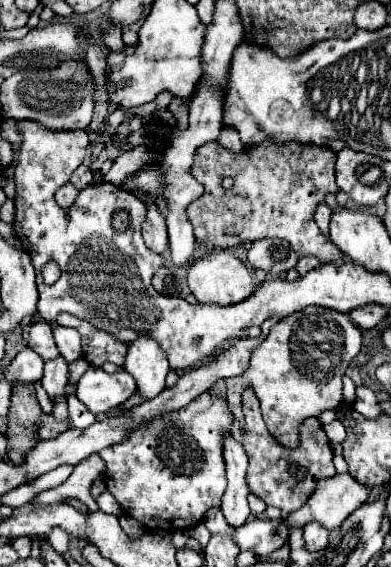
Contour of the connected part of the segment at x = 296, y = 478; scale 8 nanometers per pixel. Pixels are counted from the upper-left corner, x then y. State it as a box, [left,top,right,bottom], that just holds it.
[242,390,336,514]

